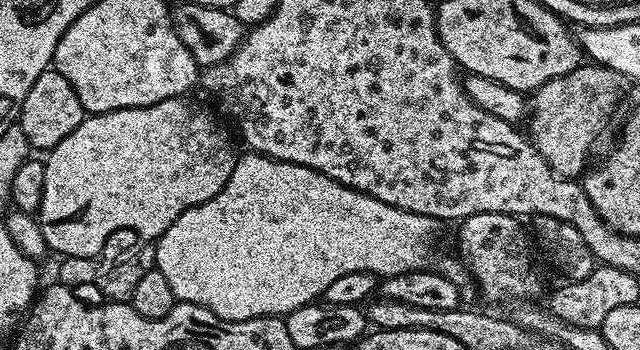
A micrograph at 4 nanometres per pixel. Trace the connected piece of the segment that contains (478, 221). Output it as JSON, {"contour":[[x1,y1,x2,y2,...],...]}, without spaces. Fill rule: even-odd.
{"contour":[[483,212,460,223,457,246,467,269,473,273,477,286,485,298,493,302,505,302,508,298,525,300,537,290,537,274,533,271,533,250,529,238,521,227,522,219,512,214]]}

